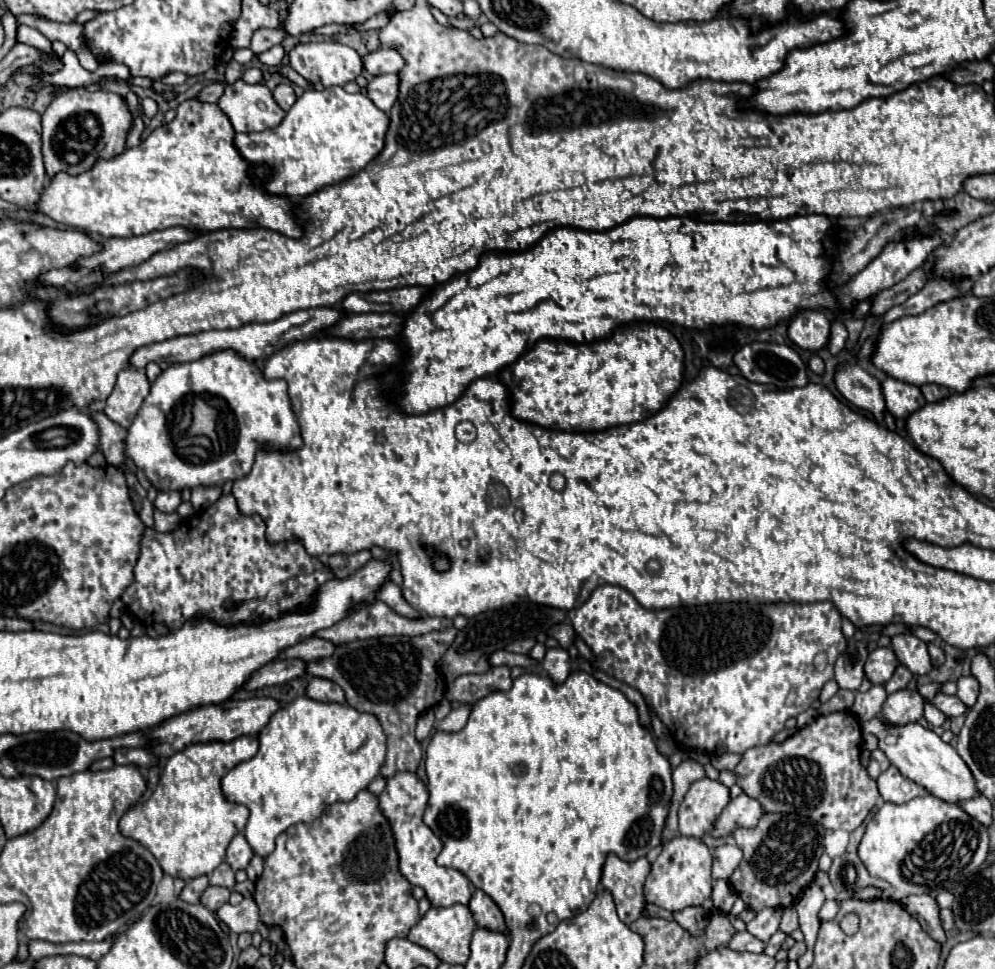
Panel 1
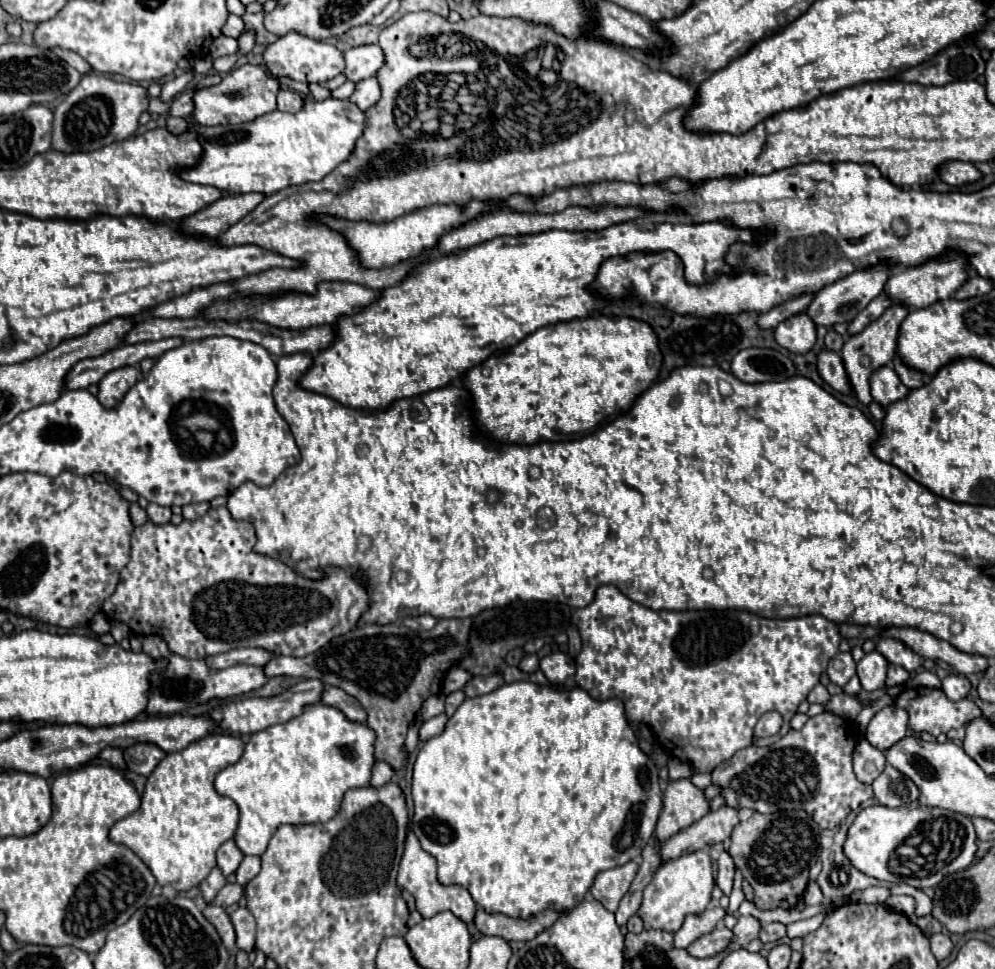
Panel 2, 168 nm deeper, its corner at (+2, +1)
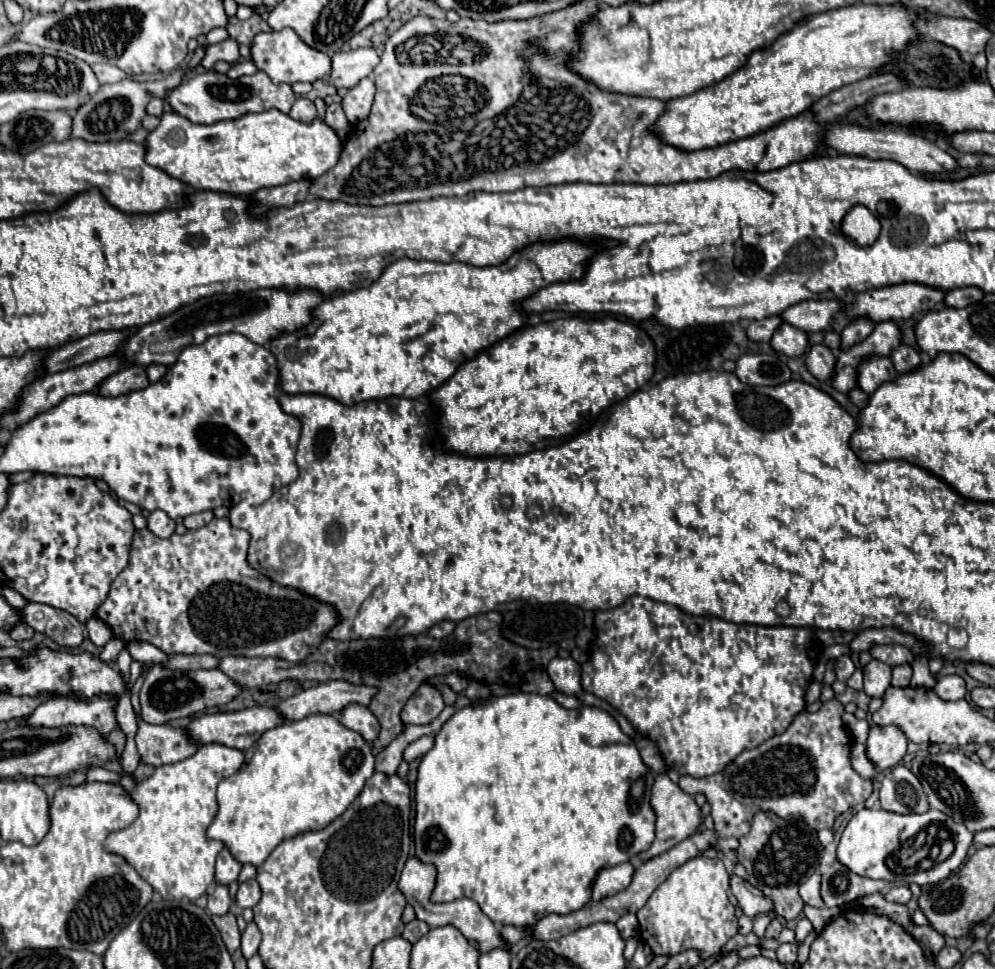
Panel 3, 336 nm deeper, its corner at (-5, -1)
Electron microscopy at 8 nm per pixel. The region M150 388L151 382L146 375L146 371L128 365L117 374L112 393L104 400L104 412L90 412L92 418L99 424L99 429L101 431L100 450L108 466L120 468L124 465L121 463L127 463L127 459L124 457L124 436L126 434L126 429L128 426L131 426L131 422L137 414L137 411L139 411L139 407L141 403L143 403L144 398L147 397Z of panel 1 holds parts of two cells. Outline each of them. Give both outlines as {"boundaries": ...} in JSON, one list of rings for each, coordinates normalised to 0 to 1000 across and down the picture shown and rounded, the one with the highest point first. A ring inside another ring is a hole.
{"boundaries":[[[[129,377],[120,383],[113,406],[105,413],[105,427],[127,444],[151,400],[147,383]]],[[[90,425],[90,427],[95,436],[99,438],[102,445],[101,464],[103,470],[105,470],[107,479],[118,483],[124,482],[125,479],[122,478],[128,478],[128,474],[125,472],[125,450],[127,444],[112,434],[105,425]]]]}

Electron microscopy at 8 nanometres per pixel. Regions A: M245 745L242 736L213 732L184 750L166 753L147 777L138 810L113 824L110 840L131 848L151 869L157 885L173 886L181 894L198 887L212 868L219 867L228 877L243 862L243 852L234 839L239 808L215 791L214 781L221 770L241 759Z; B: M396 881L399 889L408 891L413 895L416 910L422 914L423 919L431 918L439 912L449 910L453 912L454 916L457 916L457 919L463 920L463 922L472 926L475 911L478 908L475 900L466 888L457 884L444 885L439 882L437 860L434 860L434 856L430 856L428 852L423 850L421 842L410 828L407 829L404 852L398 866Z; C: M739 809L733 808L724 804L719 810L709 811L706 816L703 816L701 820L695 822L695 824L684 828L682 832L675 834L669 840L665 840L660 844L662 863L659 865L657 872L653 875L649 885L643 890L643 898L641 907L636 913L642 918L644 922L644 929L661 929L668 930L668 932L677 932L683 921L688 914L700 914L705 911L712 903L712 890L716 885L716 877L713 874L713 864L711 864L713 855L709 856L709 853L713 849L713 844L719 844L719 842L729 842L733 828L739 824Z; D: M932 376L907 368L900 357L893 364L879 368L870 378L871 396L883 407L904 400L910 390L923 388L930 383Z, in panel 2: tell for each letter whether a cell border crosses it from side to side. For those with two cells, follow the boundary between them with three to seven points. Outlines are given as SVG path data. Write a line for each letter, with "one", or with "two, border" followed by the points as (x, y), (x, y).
A: two, border (233, 839), (229, 838), (216, 851), (215, 860), (217, 866)
B: one
C: two, border (708, 850), (705, 848), (694, 849), (662, 863)
D: two, border (893, 364), (898, 377), (910, 389)

